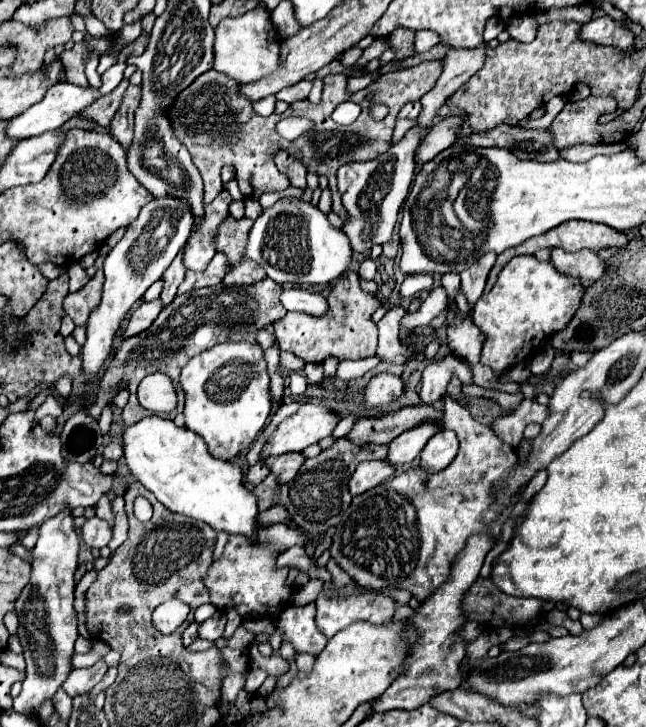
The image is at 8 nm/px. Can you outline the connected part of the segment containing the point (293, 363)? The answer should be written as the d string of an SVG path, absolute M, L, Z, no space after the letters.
M282 352L280 354L280 362L282 362L282 366L284 366L284 370L302 370L304 368L304 360L302 358L298 358L298 356L292 356L290 352Z

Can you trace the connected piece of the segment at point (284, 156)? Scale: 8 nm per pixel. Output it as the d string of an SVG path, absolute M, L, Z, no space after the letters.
M278 150L274 154L276 158L276 166L290 178L292 186L298 186L300 190L306 188L306 170L304 164L298 158L292 158L286 150Z

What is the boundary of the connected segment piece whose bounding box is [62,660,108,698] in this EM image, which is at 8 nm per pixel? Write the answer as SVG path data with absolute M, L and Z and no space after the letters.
M98 660L96 666L90 666L90 668L82 668L78 670L78 678L74 680L66 680L63 683L62 688L69 696L78 696L78 694L84 694L84 692L90 692L104 676L104 672L108 670L106 662L104 660Z

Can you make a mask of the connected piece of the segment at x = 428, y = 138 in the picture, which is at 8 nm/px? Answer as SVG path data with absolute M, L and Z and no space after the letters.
M444 118L438 124L434 124L414 152L416 164L422 166L422 164L430 162L432 158L436 158L436 154L440 154L442 150L450 148L456 142L460 124L462 124L460 118Z

